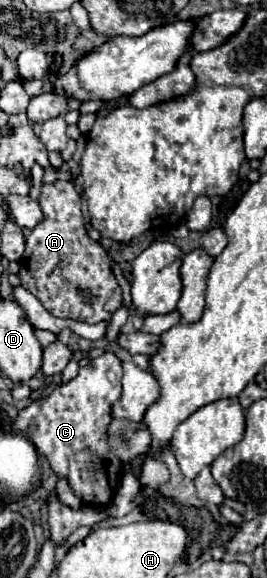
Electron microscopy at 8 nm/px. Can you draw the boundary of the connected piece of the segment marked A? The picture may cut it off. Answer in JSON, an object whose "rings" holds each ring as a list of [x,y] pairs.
{"rings":[[[70,181],[42,185],[38,203],[44,219],[26,239],[26,251],[18,273],[22,287],[38,297],[54,317],[84,323],[102,321],[102,307],[122,303],[122,291],[112,273],[108,253],[98,241],[92,241],[84,229],[78,191]]]}

